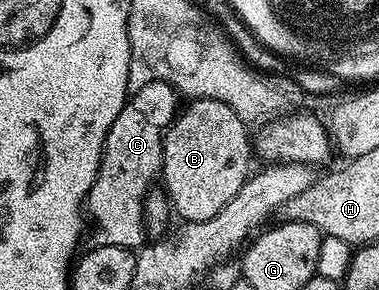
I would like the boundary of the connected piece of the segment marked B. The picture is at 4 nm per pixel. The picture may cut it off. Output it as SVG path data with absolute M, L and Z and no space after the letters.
M195 98L189 104L183 105L179 109L175 119L171 122L170 127L166 129L162 140L162 168L160 171L160 182L164 187L164 191L169 198L173 213L179 214L182 222L199 222L200 220L212 220L212 216L216 216L216 212L220 212L220 208L224 208L228 204L228 200L232 200L232 196L236 196L236 192L240 192L240 188L250 177L252 167L250 167L250 158L252 159L252 134L249 134L247 123L240 120L240 116L236 116L236 112L232 112L232 108L228 108L228 104L224 104L220 100L212 100L211 98Z

